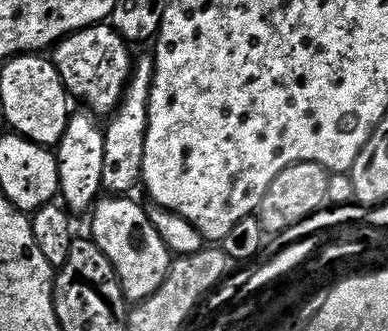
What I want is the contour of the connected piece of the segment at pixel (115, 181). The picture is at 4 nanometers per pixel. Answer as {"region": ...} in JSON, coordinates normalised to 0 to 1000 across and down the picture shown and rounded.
{"region":[[[379,160],[343,193],[343,221],[322,260],[322,290],[278,363],[271,399],[271,468],[265,480],[263,574],[286,589],[327,589],[366,523],[369,462],[376,459],[379,390],[384,387],[384,308],[394,266],[394,166]]]}

